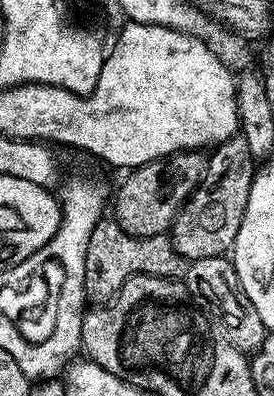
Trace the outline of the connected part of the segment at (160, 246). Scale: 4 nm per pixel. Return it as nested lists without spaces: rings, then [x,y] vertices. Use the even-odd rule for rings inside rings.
[[[103,217],[95,229],[91,229],[91,241],[87,241],[85,290],[94,304],[101,305],[112,300],[117,290],[133,275],[154,275],[181,281],[184,280],[189,265],[190,260],[177,252],[168,234],[131,237],[117,224],[116,218]]]

